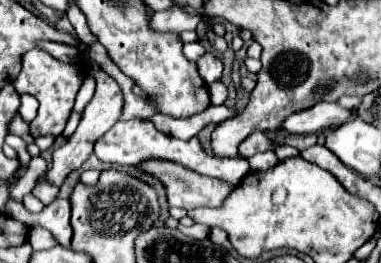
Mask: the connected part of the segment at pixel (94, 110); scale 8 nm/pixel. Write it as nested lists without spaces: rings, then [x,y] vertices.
[[[89,63],[87,75],[95,79],[95,95],[93,95],[93,99],[87,103],[87,107],[83,109],[83,117],[81,117],[81,121],[79,121],[79,127],[77,127],[77,131],[71,135],[71,139],[67,141],[67,145],[55,149],[55,163],[53,163],[53,167],[51,167],[49,171],[45,171],[45,173],[39,177],[39,179],[49,181],[49,183],[55,185],[55,187],[59,187],[59,185],[63,183],[63,179],[65,179],[71,171],[75,171],[75,169],[79,169],[79,167],[83,165],[83,161],[93,153],[95,141],[97,141],[99,137],[103,137],[103,133],[107,133],[107,131],[115,125],[115,119],[119,119],[119,115],[121,115],[123,93],[121,93],[121,89],[119,89],[119,85],[113,81],[113,77],[109,77],[105,71],[101,71],[95,63]]]

